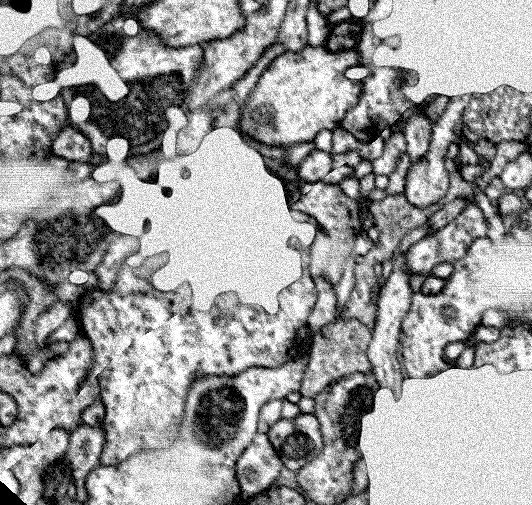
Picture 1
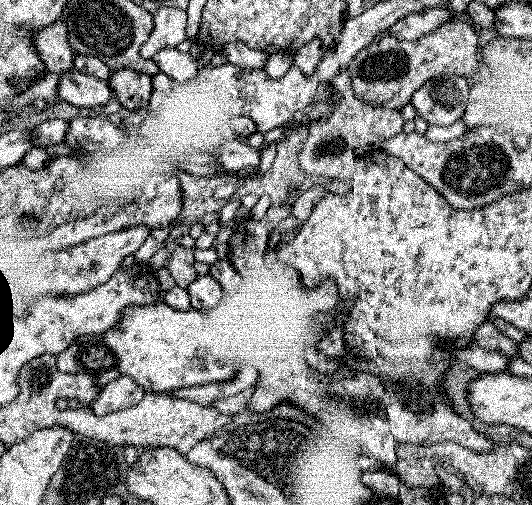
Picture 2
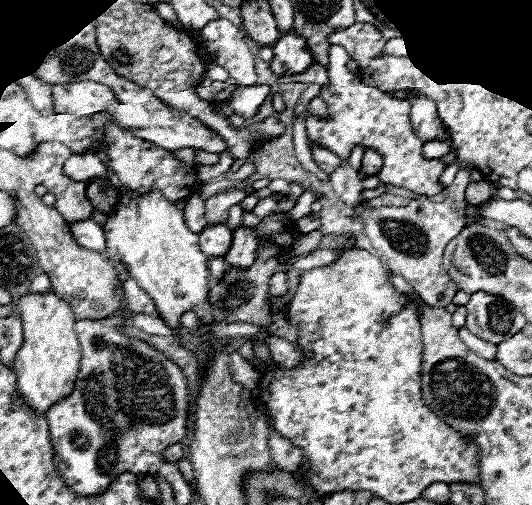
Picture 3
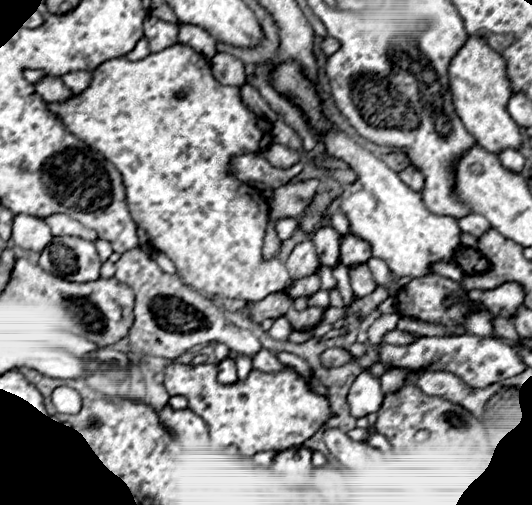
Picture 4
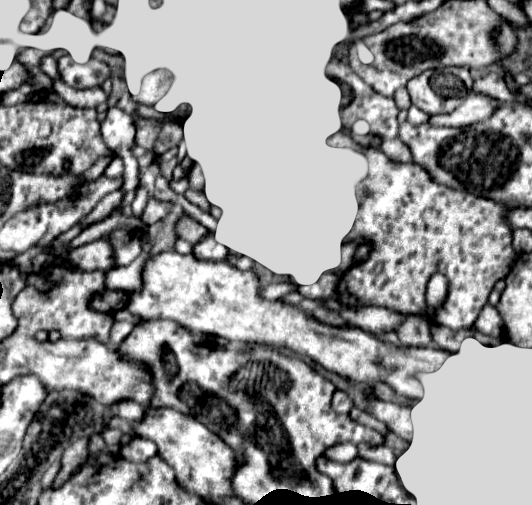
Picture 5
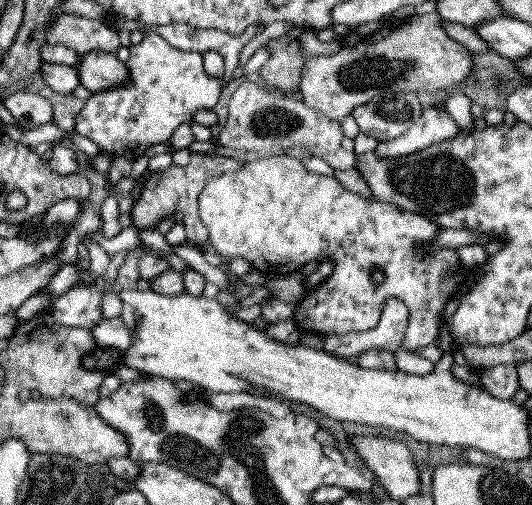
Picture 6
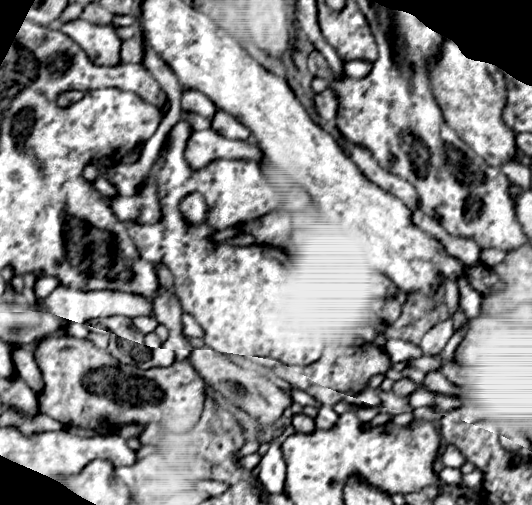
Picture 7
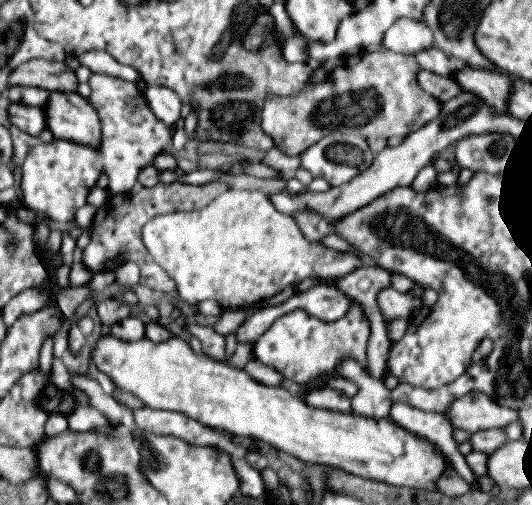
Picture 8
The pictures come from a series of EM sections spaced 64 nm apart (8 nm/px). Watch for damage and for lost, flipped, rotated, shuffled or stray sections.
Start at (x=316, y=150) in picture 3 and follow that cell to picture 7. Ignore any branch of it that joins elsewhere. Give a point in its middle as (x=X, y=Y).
(x=326, y=417)

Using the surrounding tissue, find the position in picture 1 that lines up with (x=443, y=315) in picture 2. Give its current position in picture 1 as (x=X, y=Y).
(x=110, y=312)

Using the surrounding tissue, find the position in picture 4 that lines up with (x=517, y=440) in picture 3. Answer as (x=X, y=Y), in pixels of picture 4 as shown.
(x=11, y=151)

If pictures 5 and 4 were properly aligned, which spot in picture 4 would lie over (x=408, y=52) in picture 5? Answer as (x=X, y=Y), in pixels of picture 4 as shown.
(x=80, y=305)

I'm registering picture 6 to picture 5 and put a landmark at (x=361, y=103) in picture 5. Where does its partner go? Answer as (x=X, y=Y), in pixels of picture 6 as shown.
(x=308, y=129)

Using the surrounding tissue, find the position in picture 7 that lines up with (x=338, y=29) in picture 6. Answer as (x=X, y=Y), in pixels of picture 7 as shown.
(x=145, y=445)

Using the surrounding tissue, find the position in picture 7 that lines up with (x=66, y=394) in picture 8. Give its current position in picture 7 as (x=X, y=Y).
(x=465, y=276)

